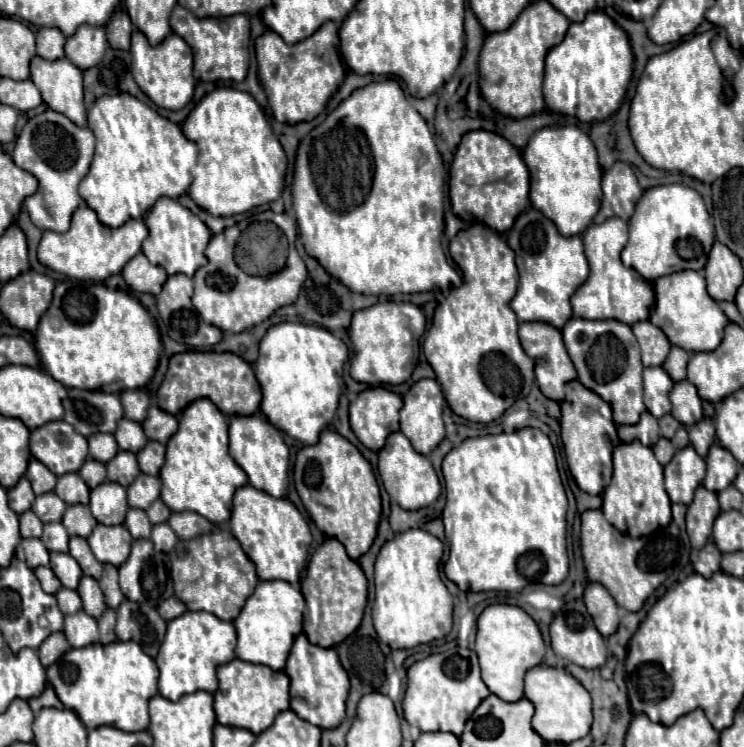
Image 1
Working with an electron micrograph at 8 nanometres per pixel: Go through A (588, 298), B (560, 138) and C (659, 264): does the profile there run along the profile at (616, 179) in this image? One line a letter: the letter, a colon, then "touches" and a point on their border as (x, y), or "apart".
A: touches (608, 218)
B: touches (601, 197)
C: touches (635, 205)

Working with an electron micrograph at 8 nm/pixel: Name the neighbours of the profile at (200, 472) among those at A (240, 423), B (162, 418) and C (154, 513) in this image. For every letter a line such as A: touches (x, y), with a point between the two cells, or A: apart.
A: touches (231, 455)
B: touches (175, 431)
C: touches (165, 504)

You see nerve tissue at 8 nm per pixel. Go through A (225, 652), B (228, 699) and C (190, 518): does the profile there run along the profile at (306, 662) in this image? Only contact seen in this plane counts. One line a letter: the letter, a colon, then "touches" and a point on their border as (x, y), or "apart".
A: apart
B: touches (288, 687)
C: apart

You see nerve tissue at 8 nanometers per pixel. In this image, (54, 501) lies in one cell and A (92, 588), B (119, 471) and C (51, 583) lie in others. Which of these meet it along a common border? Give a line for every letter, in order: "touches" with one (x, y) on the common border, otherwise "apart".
A: apart
B: apart
C: apart

